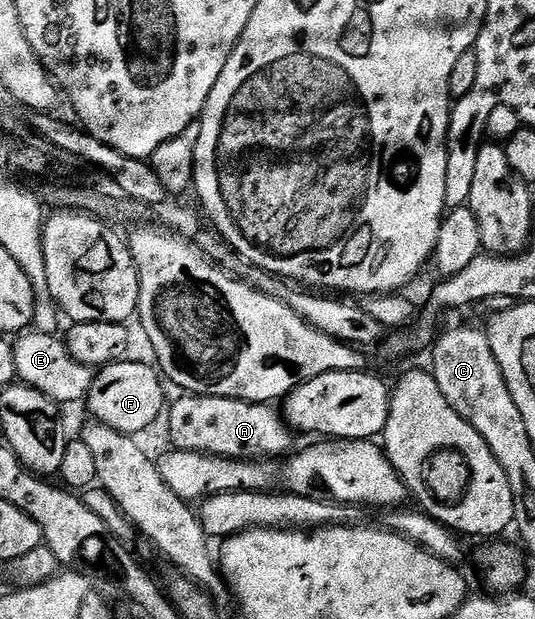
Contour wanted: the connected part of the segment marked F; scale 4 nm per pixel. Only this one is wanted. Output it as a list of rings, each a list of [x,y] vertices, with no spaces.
[[[132,361],[115,362],[103,367],[93,377],[92,387],[86,399],[86,407],[88,406],[95,421],[106,424],[106,428],[112,428],[129,436],[148,427],[157,419],[159,413],[166,410],[165,383],[162,381],[159,369],[152,364],[147,366],[144,362]]]

